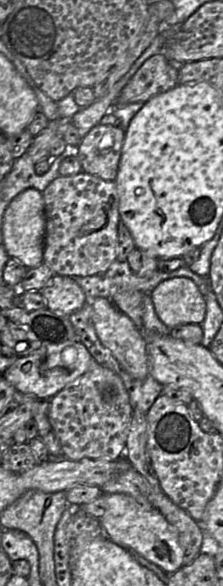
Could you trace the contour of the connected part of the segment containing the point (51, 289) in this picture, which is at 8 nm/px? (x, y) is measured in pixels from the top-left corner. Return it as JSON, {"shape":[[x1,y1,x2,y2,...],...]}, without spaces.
{"shape":[[54,275,39,292,45,300,46,308,67,316,89,301,74,278,67,276]]}

